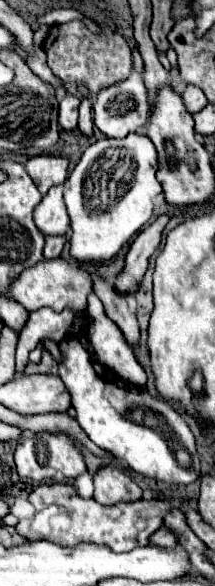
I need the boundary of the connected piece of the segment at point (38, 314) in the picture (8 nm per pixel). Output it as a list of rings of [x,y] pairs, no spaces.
[[[42,307],[42,309],[30,313],[26,327],[20,331],[20,341],[18,341],[18,349],[16,349],[16,369],[18,371],[24,369],[30,349],[34,349],[34,345],[38,345],[38,341],[42,341],[42,337],[50,337],[52,341],[60,341],[60,339],[68,337],[74,315],[76,313],[72,313],[70,309],[56,313],[48,307]]]

